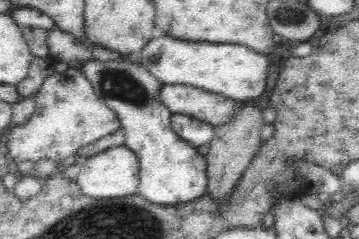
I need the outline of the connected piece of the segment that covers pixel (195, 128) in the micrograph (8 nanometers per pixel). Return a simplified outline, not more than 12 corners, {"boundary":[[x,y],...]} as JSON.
{"boundary":[[171,114],[171,128],[193,147],[208,144],[212,124]]}

